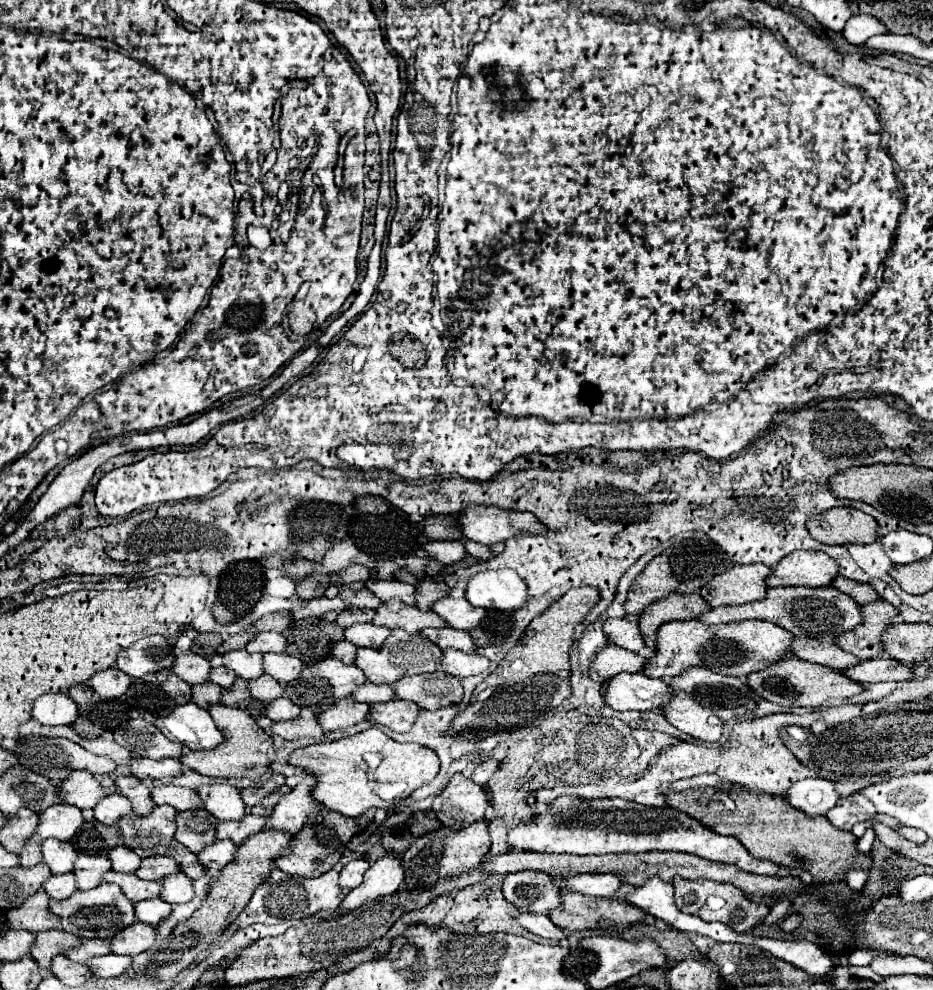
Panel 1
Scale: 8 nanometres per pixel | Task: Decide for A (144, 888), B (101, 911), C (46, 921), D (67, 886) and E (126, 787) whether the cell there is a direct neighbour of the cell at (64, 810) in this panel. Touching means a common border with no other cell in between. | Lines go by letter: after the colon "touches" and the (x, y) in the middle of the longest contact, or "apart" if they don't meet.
A: apart
B: apart
C: apart
D: apart
E: apart

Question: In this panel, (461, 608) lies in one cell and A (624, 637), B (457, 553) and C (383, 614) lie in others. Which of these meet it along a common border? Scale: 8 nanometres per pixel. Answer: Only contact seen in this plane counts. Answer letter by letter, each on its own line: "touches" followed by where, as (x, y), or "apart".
A: apart
B: apart
C: touches (440, 617)

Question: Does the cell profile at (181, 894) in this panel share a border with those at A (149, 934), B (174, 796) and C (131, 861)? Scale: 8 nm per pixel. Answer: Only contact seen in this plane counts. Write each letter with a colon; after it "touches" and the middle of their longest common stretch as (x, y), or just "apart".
A: apart
B: apart
C: apart

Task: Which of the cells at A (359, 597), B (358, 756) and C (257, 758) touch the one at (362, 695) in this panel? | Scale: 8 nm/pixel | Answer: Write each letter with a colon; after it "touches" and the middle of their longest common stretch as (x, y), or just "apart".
A: apart
B: apart
C: apart

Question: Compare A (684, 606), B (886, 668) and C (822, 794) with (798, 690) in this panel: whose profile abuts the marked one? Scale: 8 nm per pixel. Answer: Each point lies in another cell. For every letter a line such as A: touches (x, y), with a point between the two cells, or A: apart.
A: apart
B: touches (853, 679)
C: apart

